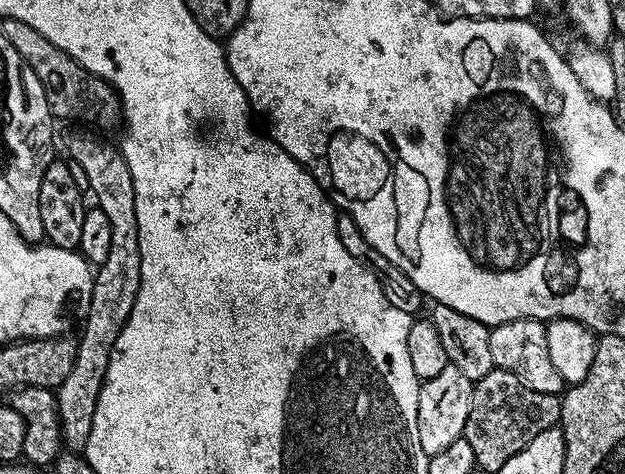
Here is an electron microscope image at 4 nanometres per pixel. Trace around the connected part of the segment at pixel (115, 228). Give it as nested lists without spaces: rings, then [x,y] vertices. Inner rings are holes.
[[[76,132],[64,140],[68,160],[78,162],[89,179],[88,192],[96,195],[95,207],[110,218],[110,250],[106,262],[95,269],[92,277],[92,297],[86,315],[83,317],[84,333],[78,336],[74,370],[66,374],[66,382],[55,389],[60,419],[60,435],[63,443],[76,450],[83,450],[90,438],[90,426],[94,426],[94,408],[98,406],[98,396],[106,378],[106,366],[110,366],[110,354],[122,326],[134,310],[138,298],[142,258],[138,250],[138,214],[134,214],[134,182],[130,178],[130,168],[119,147],[103,144],[92,136]]]

